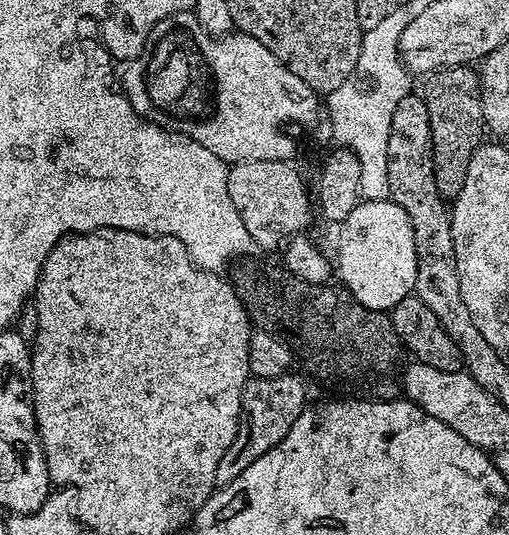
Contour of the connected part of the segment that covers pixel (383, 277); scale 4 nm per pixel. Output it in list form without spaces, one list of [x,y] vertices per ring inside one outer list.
[[[393,198],[362,199],[348,213],[348,217],[340,225],[342,231],[338,235],[338,275],[341,286],[350,292],[360,305],[364,305],[373,311],[389,312],[404,297],[408,297],[414,291],[414,282],[418,276],[420,260],[416,253],[416,241],[412,221],[408,221],[408,213],[396,205]]]

